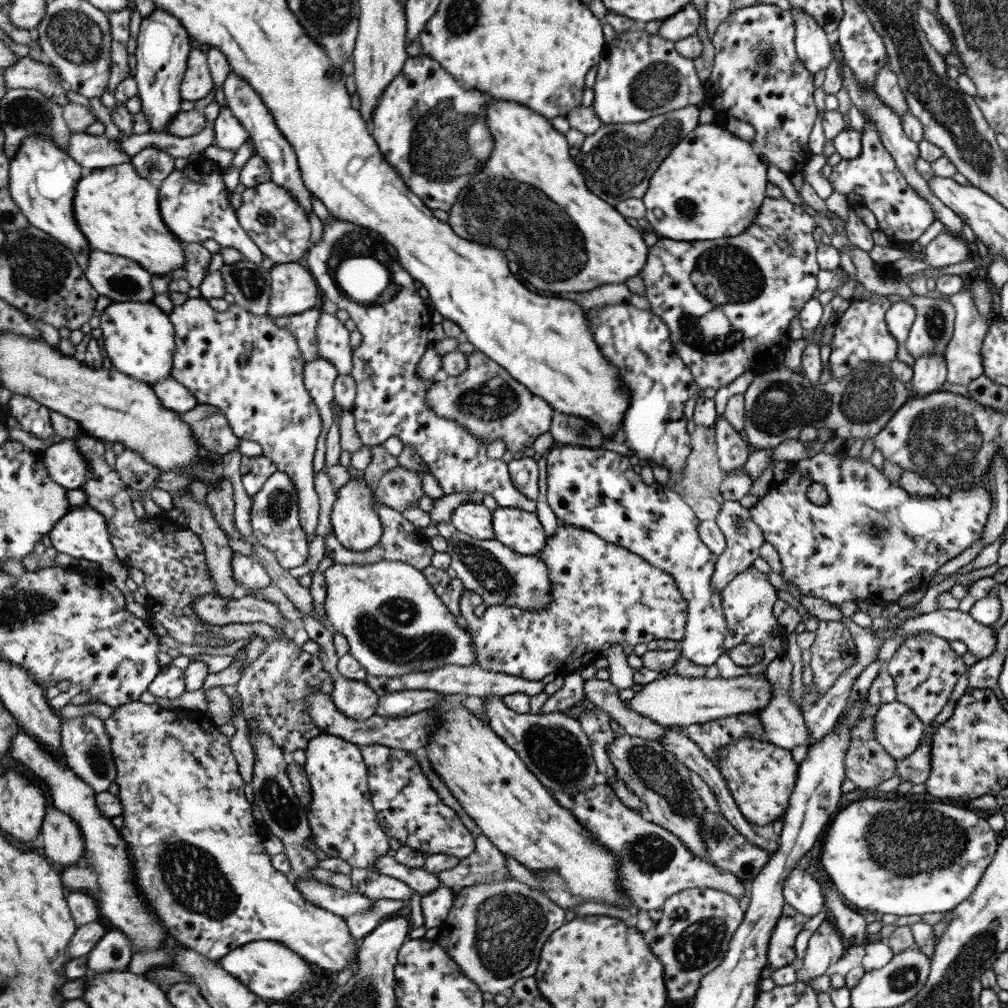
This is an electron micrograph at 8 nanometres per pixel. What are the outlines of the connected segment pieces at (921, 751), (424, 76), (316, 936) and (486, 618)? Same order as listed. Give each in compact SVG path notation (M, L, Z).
M920 742L909 756L896 761L894 775L900 776L902 781L911 784L921 784L926 781L930 773L930 745Z
M421 53L416 57L408 56L403 63L399 74L385 87L380 99L376 102L375 108L369 121L370 135L373 137L375 144L378 146L379 152L385 159L385 162L395 169L395 172L401 176L402 181L406 187L415 195L423 204L430 210L443 210L449 212L452 204L455 202L455 197L458 196L459 191L463 185L467 184L472 176L475 176L485 164L485 161L491 156L492 146L494 145L492 134L487 130L486 117L486 96L481 91L470 89L463 90L458 85L455 79L449 74L438 62L435 62L431 57Z
M135 701L126 705L121 705L115 709L111 717L106 719L107 732L111 735L112 749L118 777L116 784L119 785L119 795L124 808L124 824L120 832L127 842L127 850L130 851L130 857L133 861L135 872L135 884L140 887L140 893L146 898L148 905L154 910L154 913L160 918L160 921L169 929L175 942L185 944L191 950L206 955L207 958L219 960L225 957L231 950L246 945L252 941L274 941L279 942L292 952L306 959L308 963L330 970L332 973L338 973L347 966L354 964L354 971L358 945L351 940L346 922L343 917L331 914L310 902L307 902L302 894L294 887L295 884L287 879L283 874L273 870L269 864L269 854L263 850L261 836L257 832L257 824L251 816L249 804L243 794L243 782L237 774L237 764L235 758L229 750L229 737L223 736L208 711L186 712L184 710L163 709L159 704L145 704L145 702Z
M560 522L555 529L555 532L549 537L546 537L546 545L536 554L547 567L549 585L549 604L545 610L541 612L523 612L519 608L513 606L505 606L505 604L486 604L483 599L473 591L462 589L459 595L459 614L466 624L466 631L472 637L472 644L476 650L476 665L483 670L489 672L501 672L503 674L516 676L525 680L540 681L547 674L563 675L568 672L578 672L583 666L591 665L599 656L603 656L606 650L612 644L621 646L628 644L647 644L651 640L674 640L679 642L683 638L685 626L686 603L680 595L679 589L676 587L675 581L672 580L669 574L664 573L660 568L651 566L646 560L643 560L639 555L633 554L630 550L624 549L619 545L612 545L593 534L590 530L583 530L576 526L568 525Z

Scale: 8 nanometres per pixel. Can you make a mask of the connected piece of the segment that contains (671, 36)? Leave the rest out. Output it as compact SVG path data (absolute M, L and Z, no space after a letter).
M689 2L681 9L675 11L670 17L664 18L658 28L658 35L667 40L676 40L696 34L700 23L701 13Z

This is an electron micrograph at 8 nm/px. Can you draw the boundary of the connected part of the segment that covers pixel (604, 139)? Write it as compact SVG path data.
M696 105L669 110L635 124L605 124L591 136L584 137L575 156L575 164L585 170L583 178L587 188L597 198L615 207L619 201L628 198L640 199L651 175L676 145L675 142L679 142L697 126Z

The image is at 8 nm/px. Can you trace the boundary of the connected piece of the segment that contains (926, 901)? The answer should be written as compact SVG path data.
M909 798L857 799L837 811L826 826L819 852L819 865L827 873L833 889L854 910L861 908L893 916L920 916L954 909L979 884L994 856L1000 837L991 830L986 820L964 807L948 803L910 802Z

